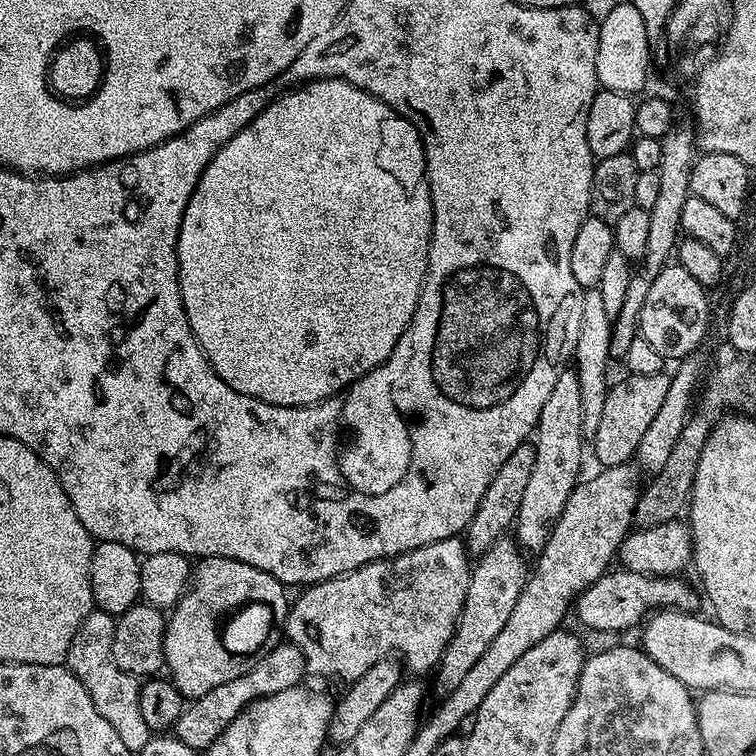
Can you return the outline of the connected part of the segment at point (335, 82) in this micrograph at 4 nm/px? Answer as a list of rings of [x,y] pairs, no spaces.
[[[339,78],[310,80],[288,90],[285,96],[273,98],[243,130],[217,150],[202,178],[198,178],[198,186],[186,206],[176,239],[180,293],[190,330],[222,382],[238,394],[287,408],[320,404],[345,391],[358,377],[365,376],[390,358],[418,306],[424,276],[428,273],[431,241],[432,195],[428,189],[420,131],[404,116],[386,106],[386,102],[350,82]]]

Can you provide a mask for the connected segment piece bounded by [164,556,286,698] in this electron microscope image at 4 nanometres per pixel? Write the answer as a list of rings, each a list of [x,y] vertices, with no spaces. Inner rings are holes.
[[[203,557],[195,565],[190,587],[171,609],[164,625],[164,663],[176,689],[186,698],[195,698],[214,690],[214,686],[222,686],[222,682],[230,682],[230,678],[238,678],[238,674],[246,674],[250,665],[242,659],[232,660],[220,647],[214,618],[232,612],[241,600],[280,600],[285,595],[285,585],[266,570],[258,570],[258,566],[234,558]]]

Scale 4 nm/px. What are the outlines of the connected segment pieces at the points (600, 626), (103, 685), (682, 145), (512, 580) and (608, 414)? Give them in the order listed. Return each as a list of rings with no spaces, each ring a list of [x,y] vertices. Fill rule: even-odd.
[[[621,567],[620,572],[609,570],[600,575],[584,592],[580,593],[574,601],[574,616],[582,623],[597,632],[615,632],[623,634],[627,628],[641,623],[653,610],[660,608],[679,608],[692,610],[697,606],[697,589],[680,580],[679,575],[674,576],[647,576],[642,572],[632,572]]]
[[[99,610],[91,612],[82,622],[82,626],[78,626],[74,642],[70,642],[66,667],[76,675],[78,682],[82,682],[82,686],[86,686],[90,702],[94,702],[98,714],[102,714],[102,718],[106,718],[106,722],[114,726],[114,731],[118,733],[118,738],[122,738],[128,753],[139,754],[142,746],[146,746],[146,742],[150,742],[154,734],[150,726],[146,726],[142,710],[138,706],[141,681],[122,670],[118,662],[114,662],[112,643],[115,629],[115,616]]]
[[[673,130],[660,137],[662,146],[662,158],[660,167],[656,169],[659,179],[658,198],[654,206],[648,209],[650,214],[650,231],[646,237],[646,250],[643,260],[633,271],[630,278],[630,286],[626,286],[626,298],[622,302],[622,310],[612,320],[612,333],[610,334],[611,359],[616,362],[623,361],[626,350],[630,350],[630,342],[634,342],[640,331],[640,315],[642,306],[646,302],[646,294],[650,294],[650,286],[654,286],[654,278],[664,265],[673,259],[678,248],[678,241],[682,236],[680,223],[682,222],[682,205],[690,194],[690,174],[692,173],[692,161],[694,159],[694,136],[691,131],[679,132]]]
[[[501,538],[479,554],[478,559],[471,565],[466,598],[460,611],[460,617],[456,619],[456,629],[452,631],[448,645],[444,653],[440,655],[440,663],[434,669],[437,697],[447,696],[454,690],[454,686],[458,686],[458,682],[462,682],[462,677],[470,670],[470,666],[474,666],[474,662],[478,662],[478,658],[486,652],[486,646],[490,646],[490,642],[494,642],[498,630],[502,630],[502,626],[506,626],[506,618],[510,618],[510,610],[514,610],[514,602],[518,602],[518,594],[522,594],[524,581],[530,575],[529,561],[527,564],[524,559],[526,559],[525,553],[515,539]]]
[[[667,371],[656,374],[628,374],[625,377],[625,380],[618,381],[616,385],[613,383],[607,389],[597,432],[590,436],[591,455],[593,452],[597,465],[605,468],[627,464],[635,457],[638,442],[642,442],[642,434],[646,434],[651,420],[658,415],[672,381]]]

